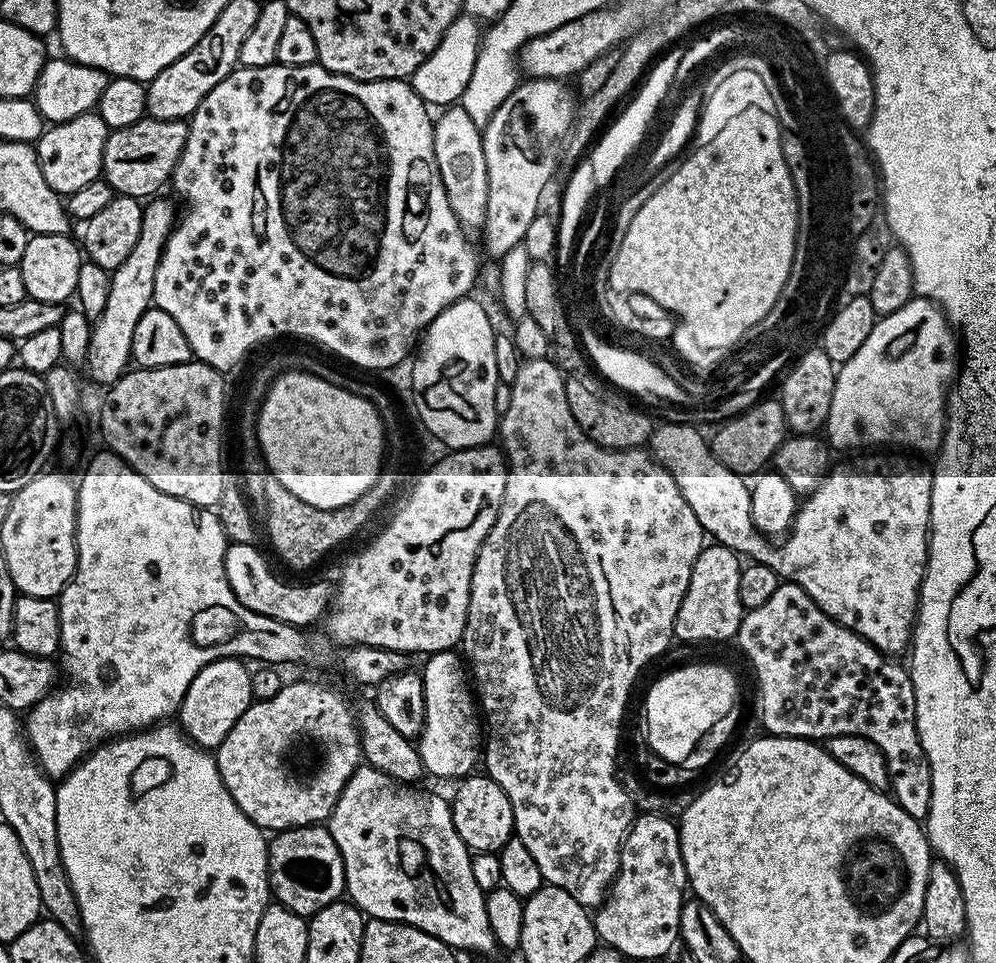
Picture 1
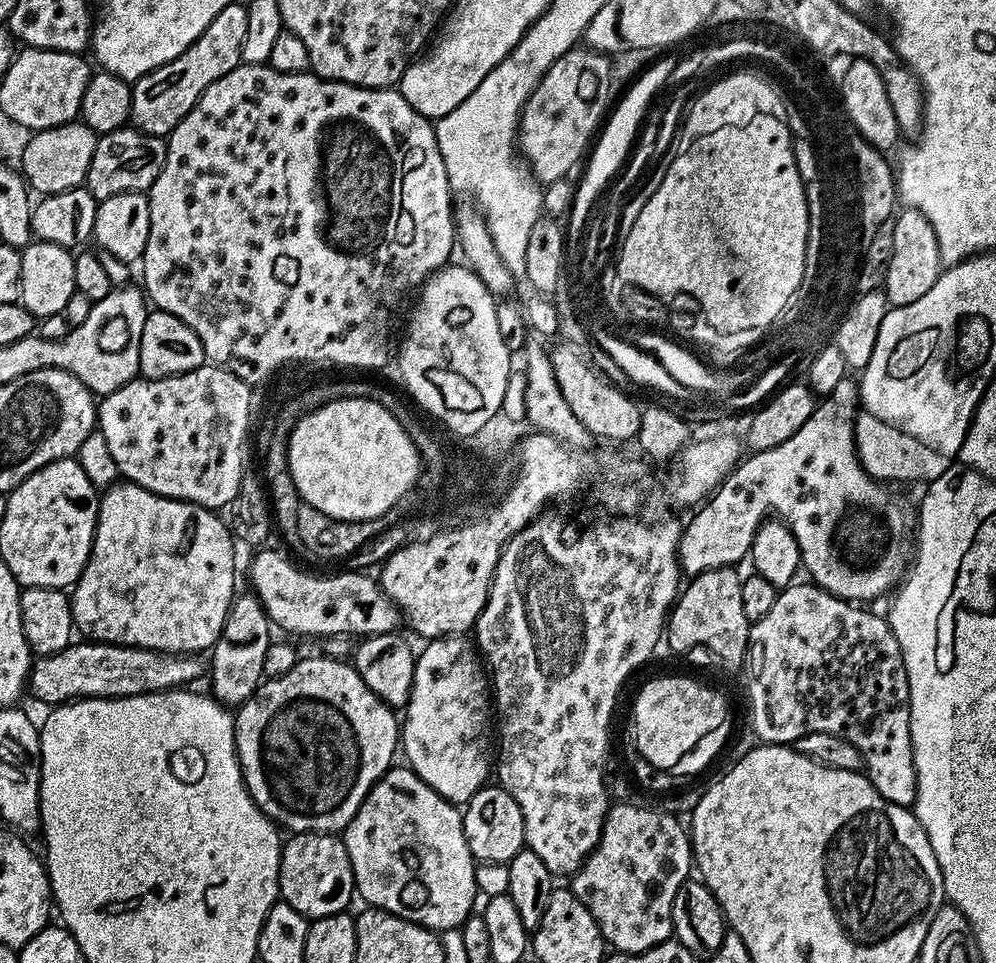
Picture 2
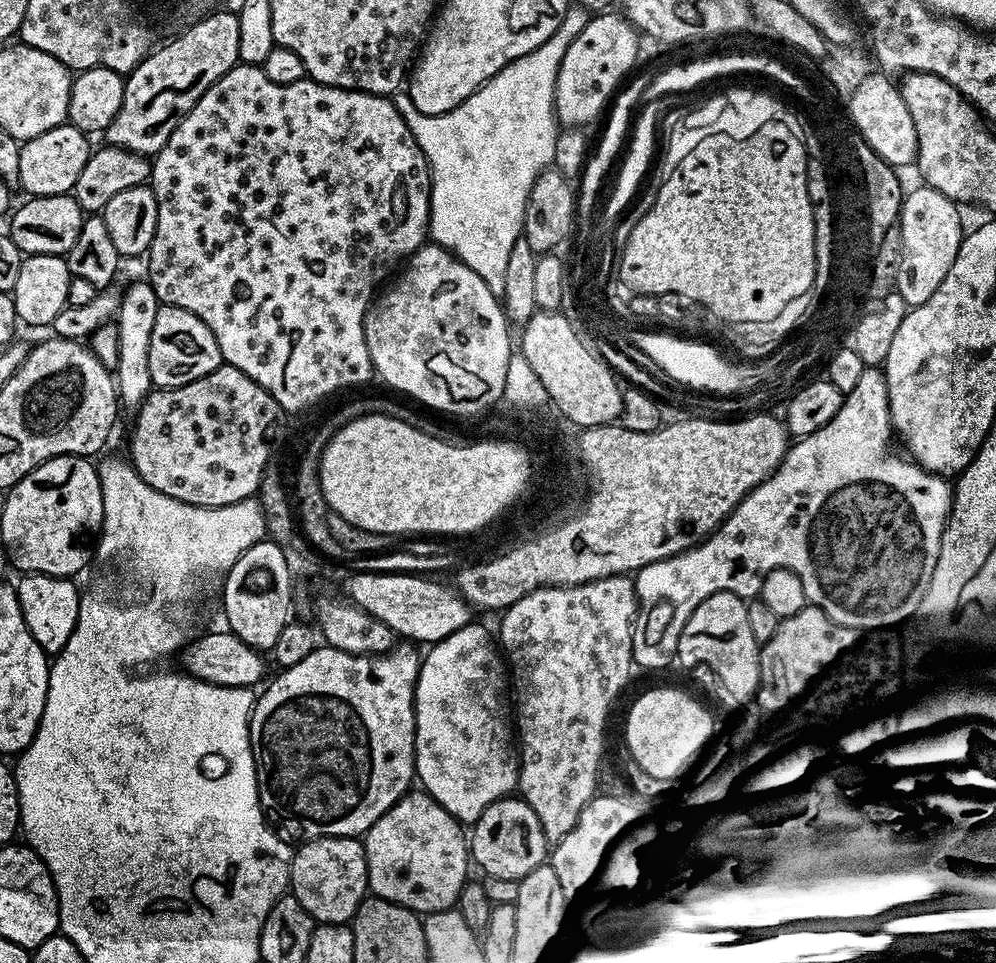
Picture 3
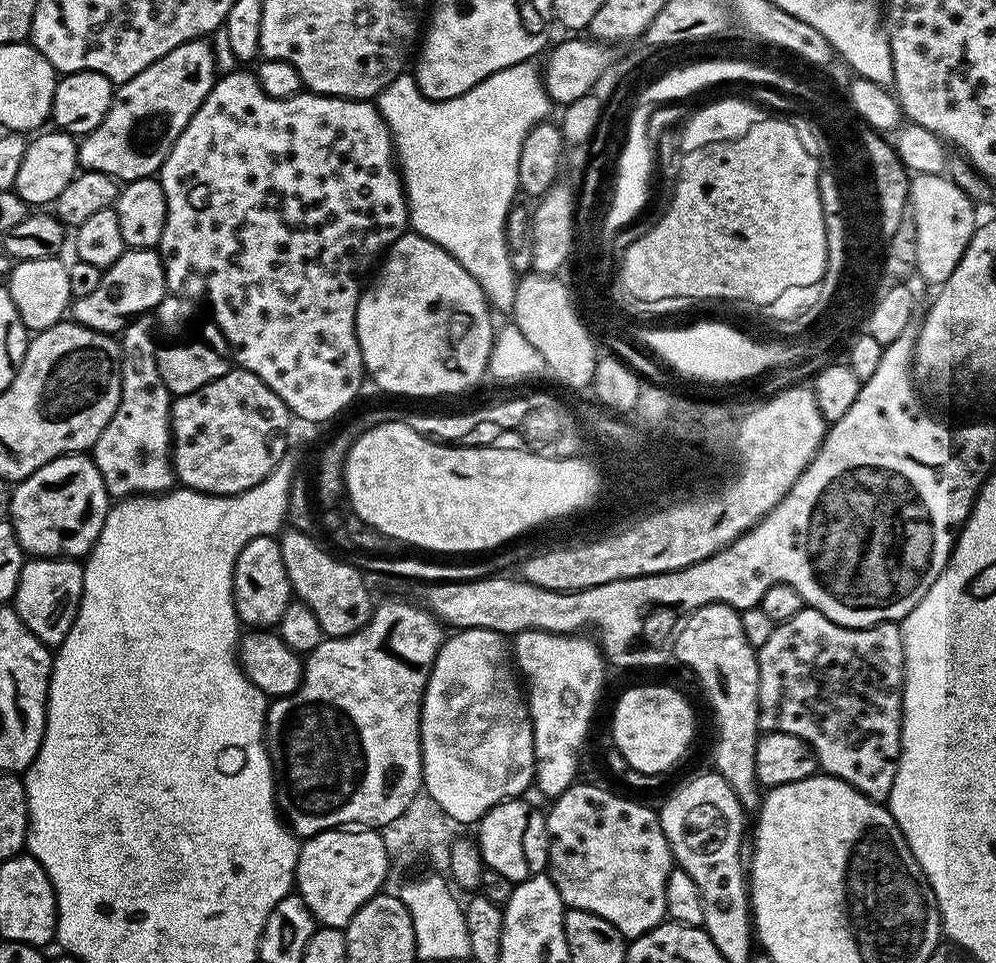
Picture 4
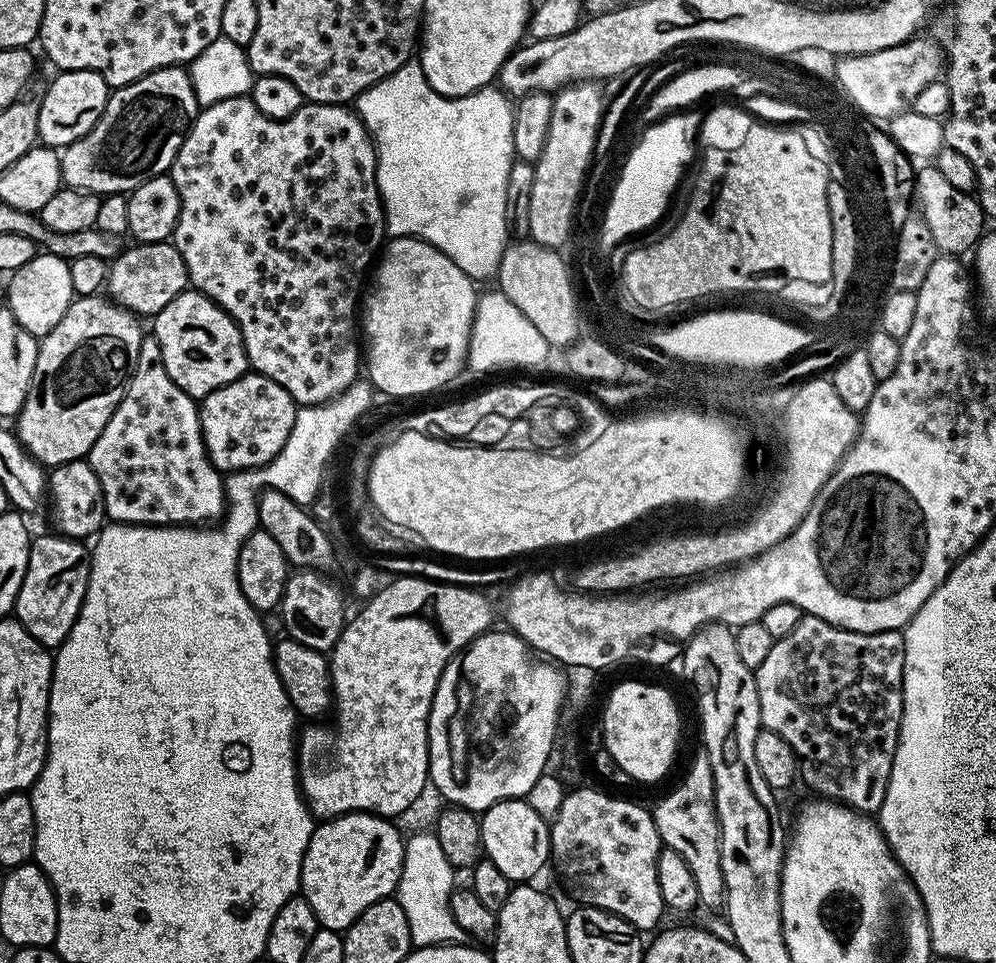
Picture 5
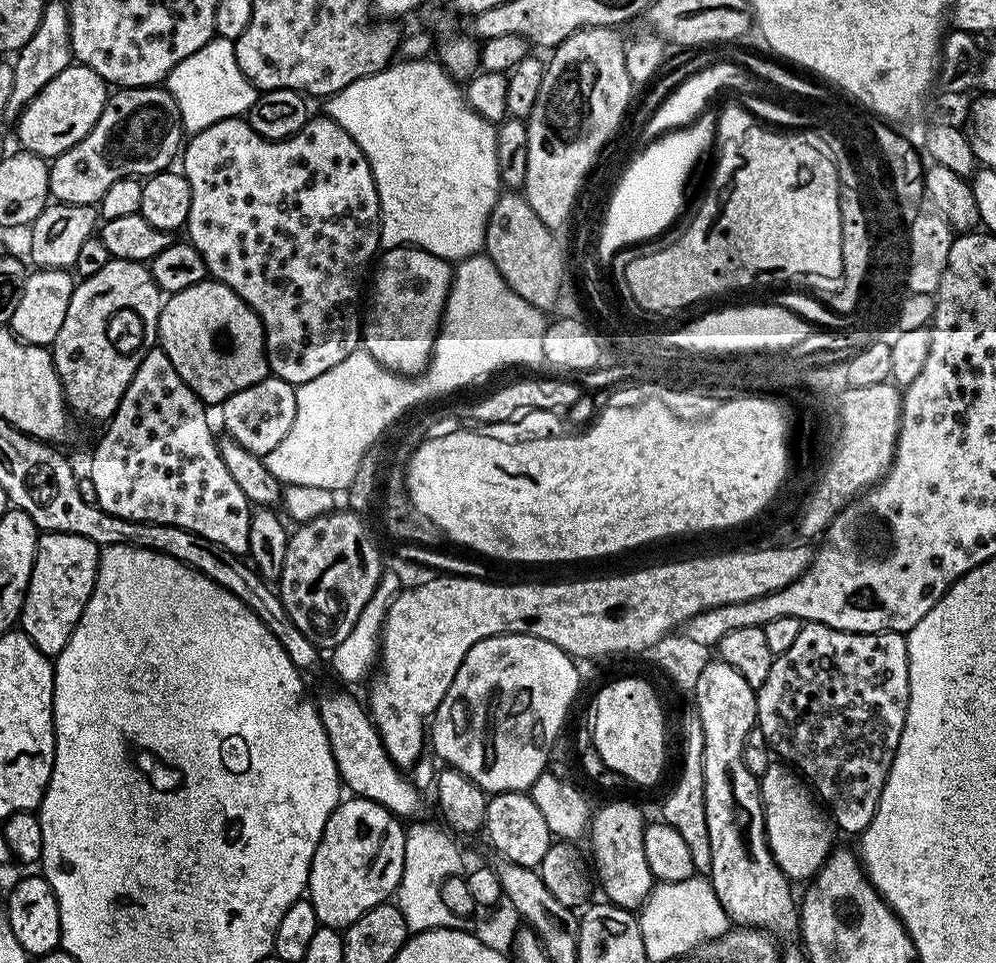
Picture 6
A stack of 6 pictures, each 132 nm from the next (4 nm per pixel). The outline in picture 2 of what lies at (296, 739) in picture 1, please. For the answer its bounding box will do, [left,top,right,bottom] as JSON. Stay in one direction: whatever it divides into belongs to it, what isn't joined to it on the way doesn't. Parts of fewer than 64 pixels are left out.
[234,654,402,834]

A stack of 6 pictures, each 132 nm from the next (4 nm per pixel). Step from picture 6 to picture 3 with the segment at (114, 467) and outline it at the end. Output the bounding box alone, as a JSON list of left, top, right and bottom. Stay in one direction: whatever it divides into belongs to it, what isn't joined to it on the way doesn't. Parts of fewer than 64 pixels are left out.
[114,278,160,410]

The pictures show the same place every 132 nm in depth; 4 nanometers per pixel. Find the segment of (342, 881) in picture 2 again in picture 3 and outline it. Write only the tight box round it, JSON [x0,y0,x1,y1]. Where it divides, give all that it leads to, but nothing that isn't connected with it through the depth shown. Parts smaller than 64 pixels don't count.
[288,836,368,925]

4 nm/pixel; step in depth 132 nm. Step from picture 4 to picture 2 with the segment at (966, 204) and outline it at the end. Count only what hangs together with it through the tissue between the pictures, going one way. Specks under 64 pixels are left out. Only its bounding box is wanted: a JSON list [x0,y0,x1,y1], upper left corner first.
[882,210,942,308]

